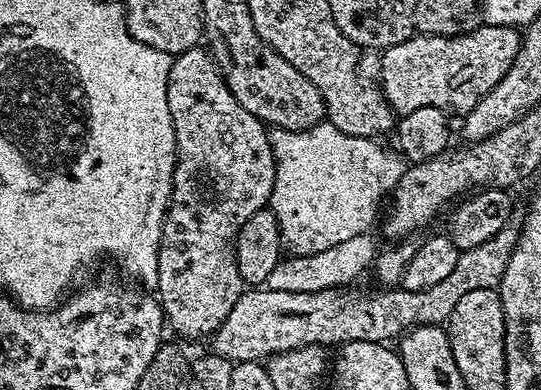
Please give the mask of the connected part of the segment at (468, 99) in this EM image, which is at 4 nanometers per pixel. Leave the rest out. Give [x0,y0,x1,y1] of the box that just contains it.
[380,22,522,116]

